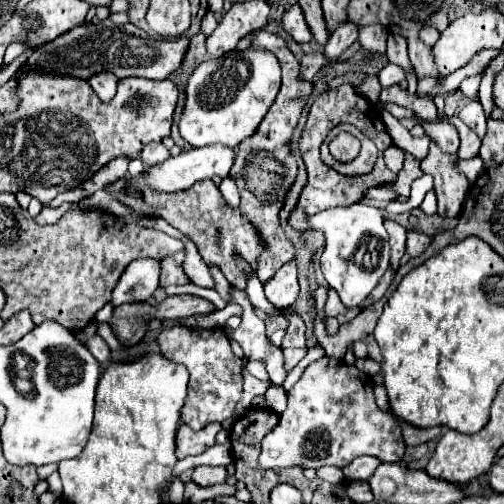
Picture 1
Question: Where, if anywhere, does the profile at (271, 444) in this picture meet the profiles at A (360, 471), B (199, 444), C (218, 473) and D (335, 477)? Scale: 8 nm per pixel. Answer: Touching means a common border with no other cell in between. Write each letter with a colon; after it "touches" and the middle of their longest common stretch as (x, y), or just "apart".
A: touches (361, 456)
B: apart
C: apart
D: touches (329, 465)

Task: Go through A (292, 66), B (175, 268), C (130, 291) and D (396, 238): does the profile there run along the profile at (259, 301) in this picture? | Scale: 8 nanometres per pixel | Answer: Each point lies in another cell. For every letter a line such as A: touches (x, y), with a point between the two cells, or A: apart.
A: touches (258, 279)
B: apart
C: apart
D: apart

